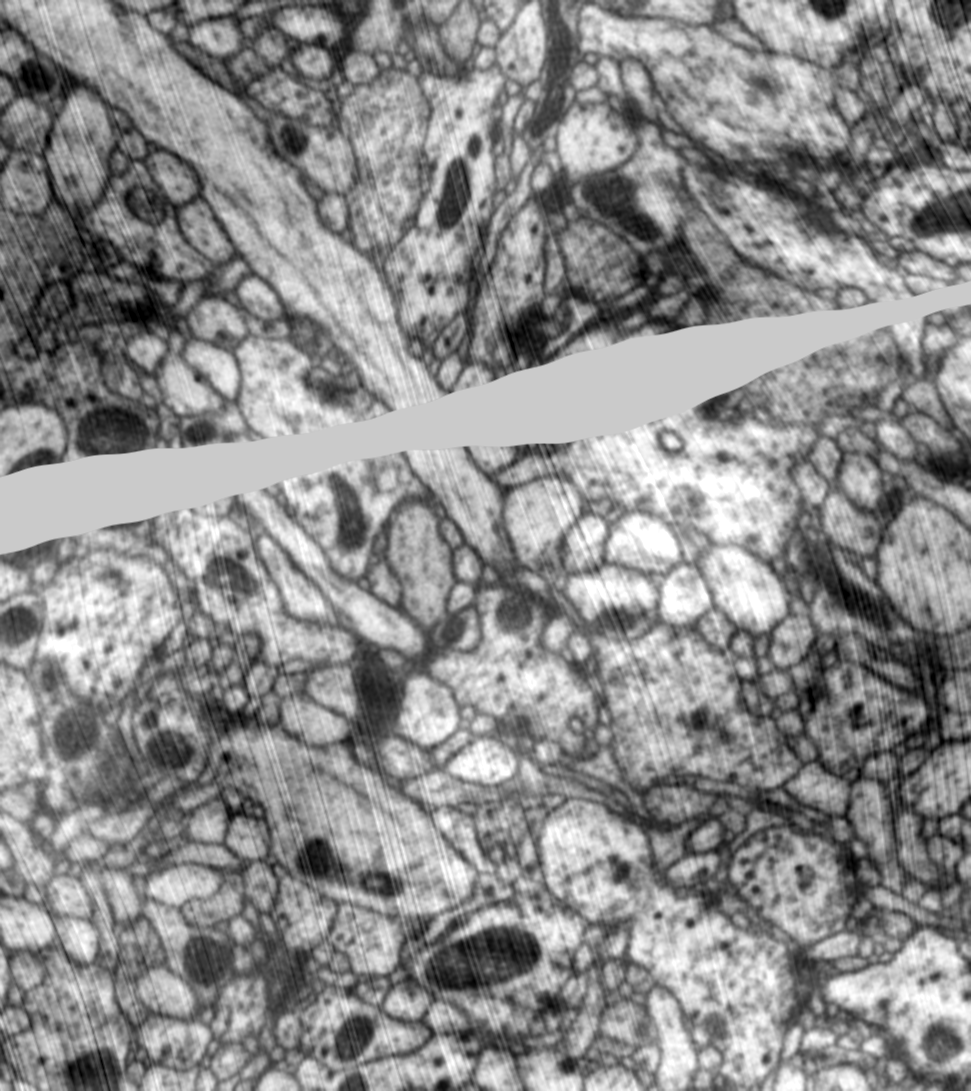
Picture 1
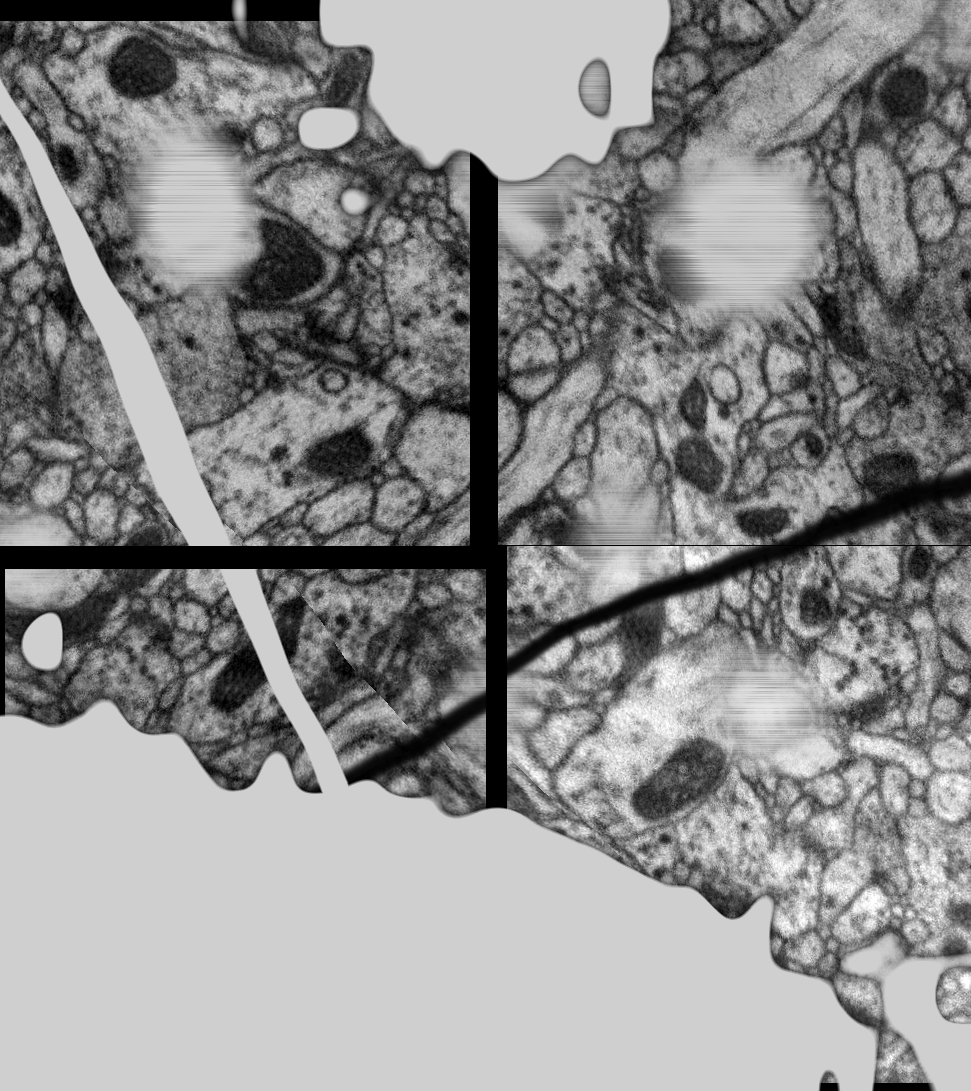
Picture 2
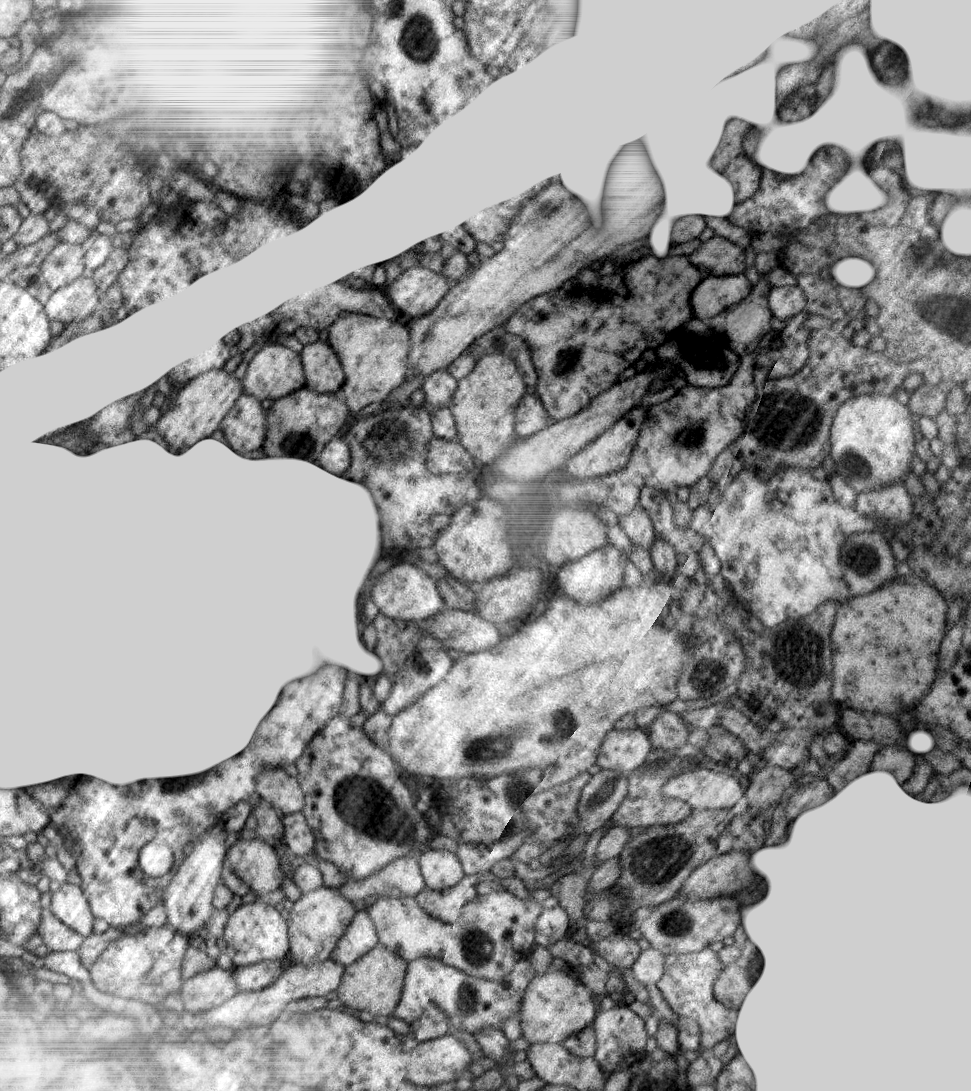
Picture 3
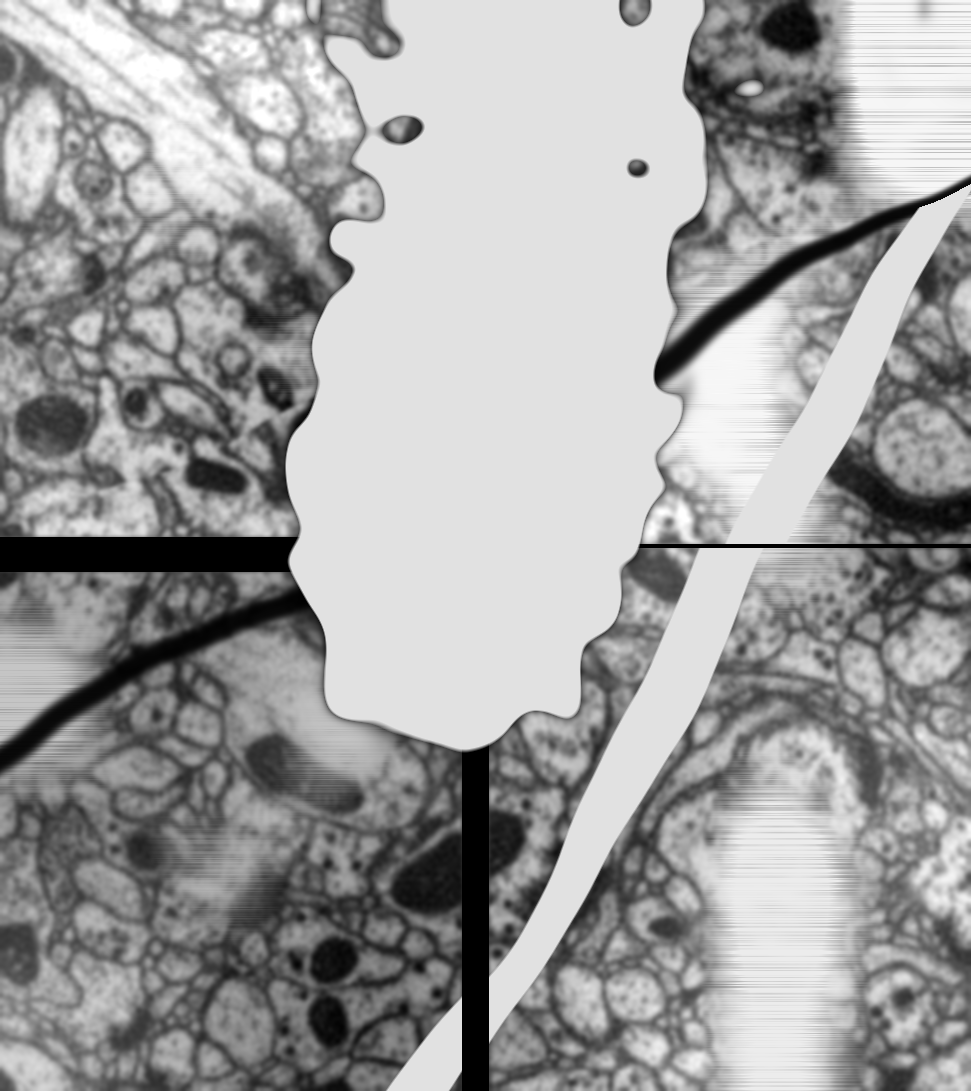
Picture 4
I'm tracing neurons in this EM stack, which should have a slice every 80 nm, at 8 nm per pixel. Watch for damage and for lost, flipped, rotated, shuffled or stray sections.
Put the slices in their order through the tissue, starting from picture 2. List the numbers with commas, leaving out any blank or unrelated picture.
2, 4, 1, 3

